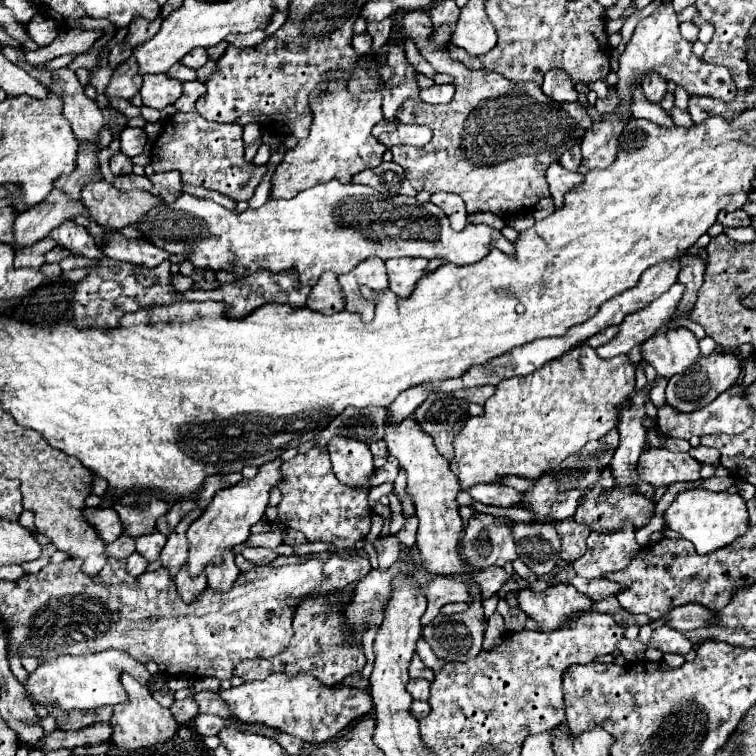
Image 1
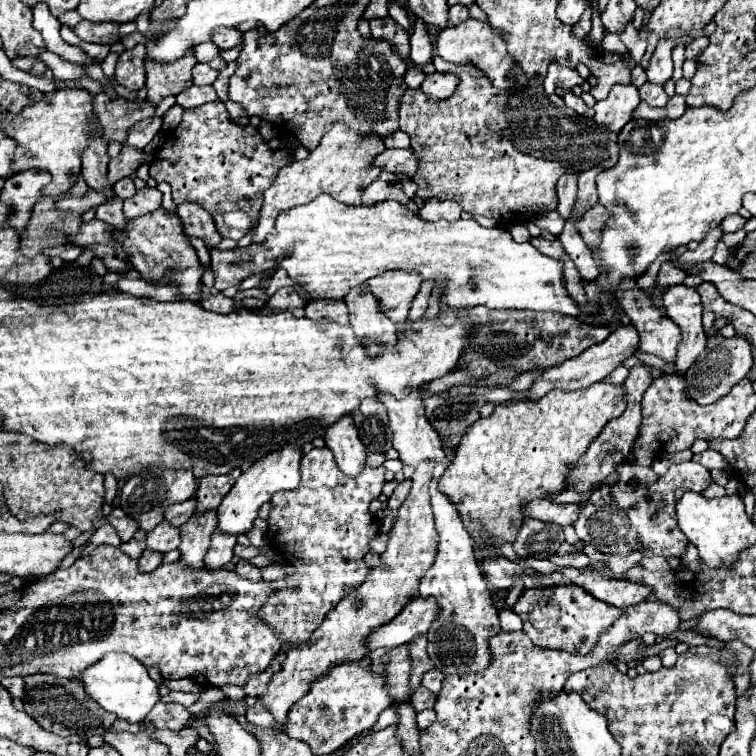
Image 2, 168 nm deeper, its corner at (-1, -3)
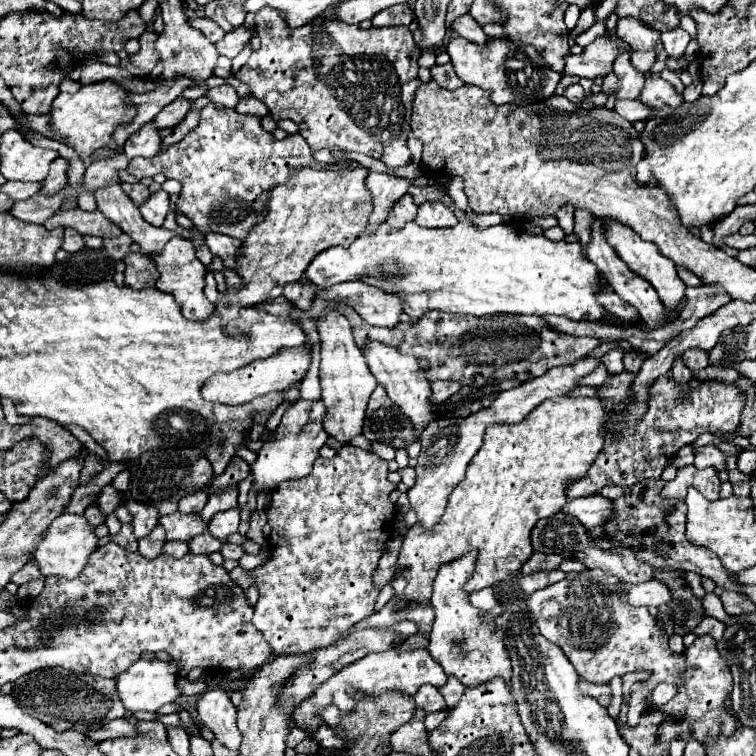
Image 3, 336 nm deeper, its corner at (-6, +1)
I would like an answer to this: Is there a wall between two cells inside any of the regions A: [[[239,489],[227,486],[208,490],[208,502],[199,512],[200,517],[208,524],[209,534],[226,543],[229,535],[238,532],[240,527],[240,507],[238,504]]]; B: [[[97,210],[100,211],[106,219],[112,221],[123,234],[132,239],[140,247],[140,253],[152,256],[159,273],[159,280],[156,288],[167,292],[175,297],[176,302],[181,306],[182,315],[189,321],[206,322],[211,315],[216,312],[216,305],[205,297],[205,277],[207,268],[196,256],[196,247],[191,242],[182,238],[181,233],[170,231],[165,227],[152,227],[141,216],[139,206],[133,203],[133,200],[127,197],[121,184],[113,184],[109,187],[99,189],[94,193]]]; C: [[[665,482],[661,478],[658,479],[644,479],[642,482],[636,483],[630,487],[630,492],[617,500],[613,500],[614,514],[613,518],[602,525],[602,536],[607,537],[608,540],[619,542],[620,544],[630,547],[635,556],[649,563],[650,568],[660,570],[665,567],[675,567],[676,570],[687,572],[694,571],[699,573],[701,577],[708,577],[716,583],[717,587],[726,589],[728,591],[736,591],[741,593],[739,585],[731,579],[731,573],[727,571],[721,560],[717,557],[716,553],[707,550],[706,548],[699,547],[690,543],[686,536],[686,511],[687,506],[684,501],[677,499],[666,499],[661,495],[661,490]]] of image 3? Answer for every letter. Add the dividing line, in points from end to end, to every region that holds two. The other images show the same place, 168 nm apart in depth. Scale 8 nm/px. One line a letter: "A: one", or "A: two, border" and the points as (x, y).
A: two, border (237, 506), (219, 510), (210, 519), (208, 524)
B: two, border (181, 238), (178, 236), (173, 237), (159, 254), (152, 256)
C: one

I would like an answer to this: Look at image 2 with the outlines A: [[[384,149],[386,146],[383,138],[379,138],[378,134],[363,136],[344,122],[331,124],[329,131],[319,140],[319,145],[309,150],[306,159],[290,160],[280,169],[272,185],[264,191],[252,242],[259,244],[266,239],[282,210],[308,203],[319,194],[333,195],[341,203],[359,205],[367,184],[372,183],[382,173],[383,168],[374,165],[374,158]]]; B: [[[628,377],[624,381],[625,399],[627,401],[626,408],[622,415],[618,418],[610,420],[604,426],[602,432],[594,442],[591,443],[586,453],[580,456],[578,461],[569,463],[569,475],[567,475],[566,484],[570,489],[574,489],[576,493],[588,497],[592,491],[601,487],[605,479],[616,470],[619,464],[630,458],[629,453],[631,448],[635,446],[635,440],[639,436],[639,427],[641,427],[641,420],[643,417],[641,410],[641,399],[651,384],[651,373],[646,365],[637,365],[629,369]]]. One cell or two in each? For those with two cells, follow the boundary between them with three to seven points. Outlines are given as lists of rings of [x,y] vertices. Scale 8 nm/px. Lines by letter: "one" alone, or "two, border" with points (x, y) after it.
A: one
B: one

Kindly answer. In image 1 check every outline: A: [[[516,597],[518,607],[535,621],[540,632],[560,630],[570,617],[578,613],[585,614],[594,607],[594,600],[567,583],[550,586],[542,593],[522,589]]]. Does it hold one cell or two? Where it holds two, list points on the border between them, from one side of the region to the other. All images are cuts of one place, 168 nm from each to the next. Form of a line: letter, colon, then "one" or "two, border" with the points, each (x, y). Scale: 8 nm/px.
A: one

